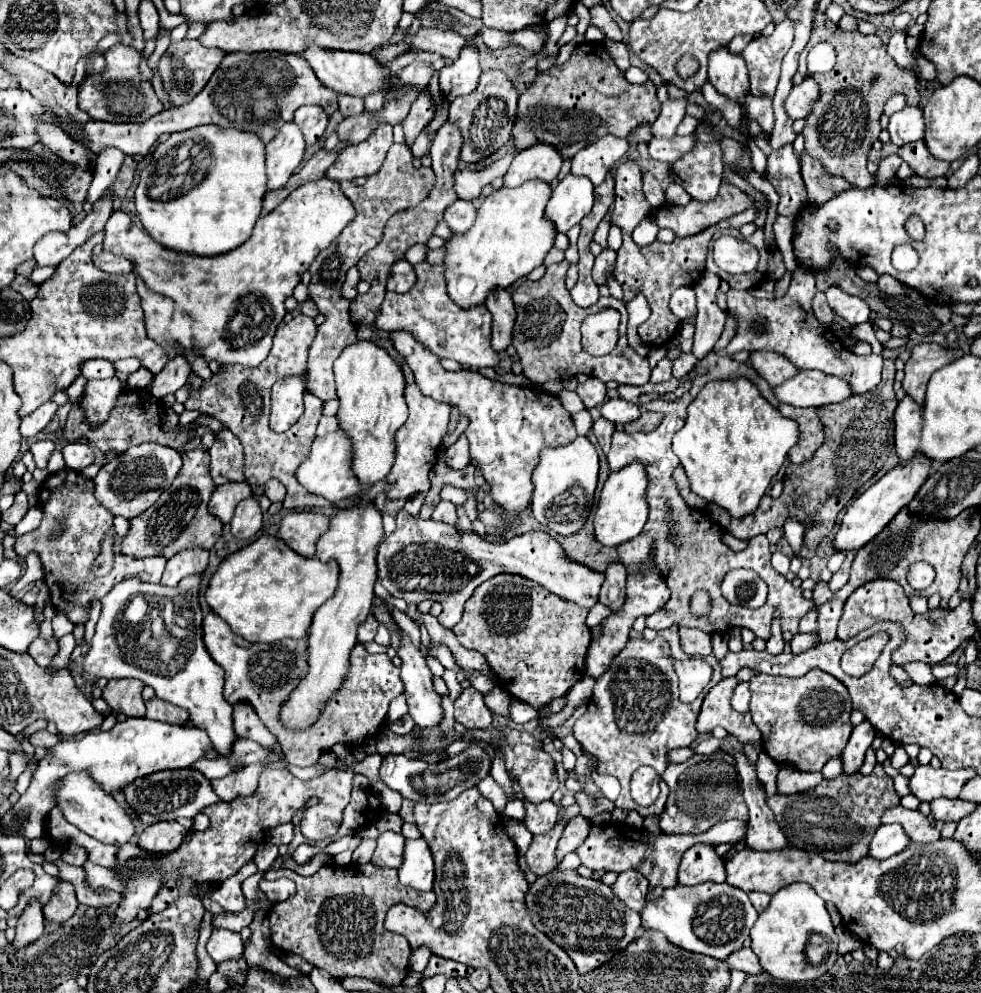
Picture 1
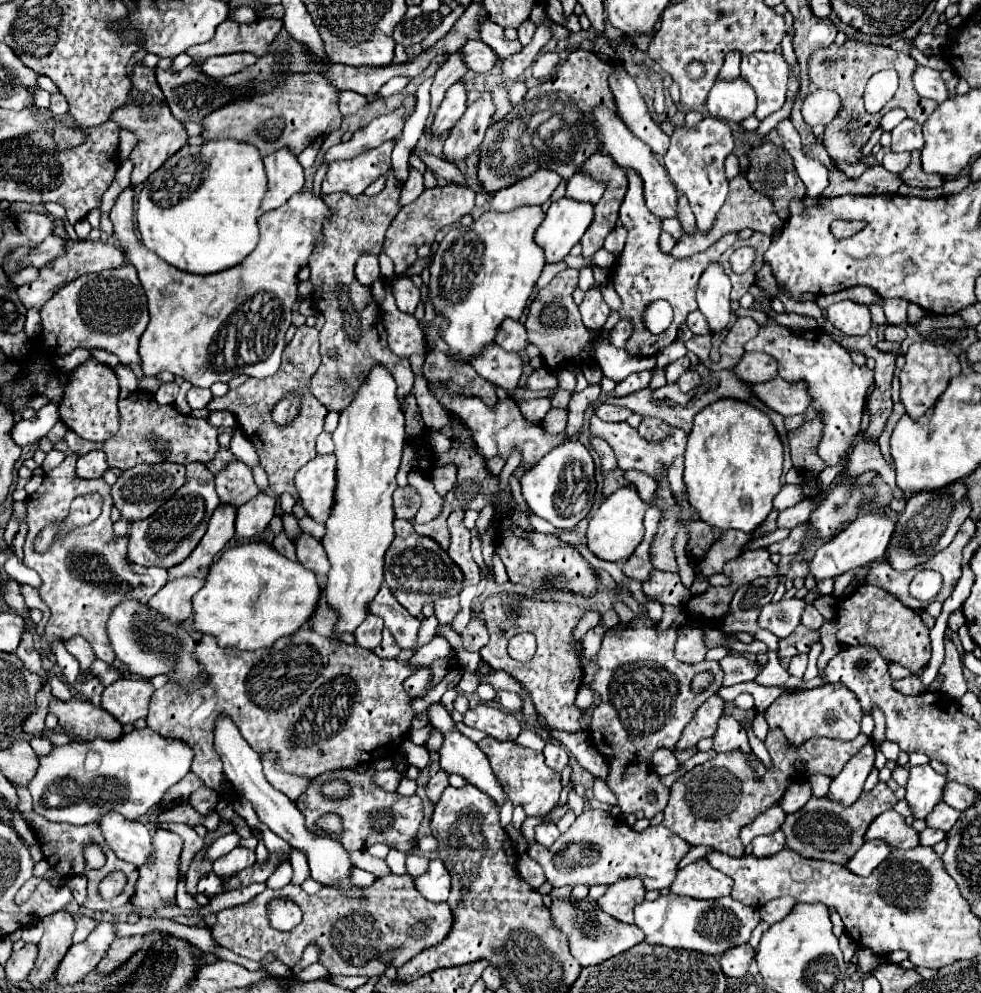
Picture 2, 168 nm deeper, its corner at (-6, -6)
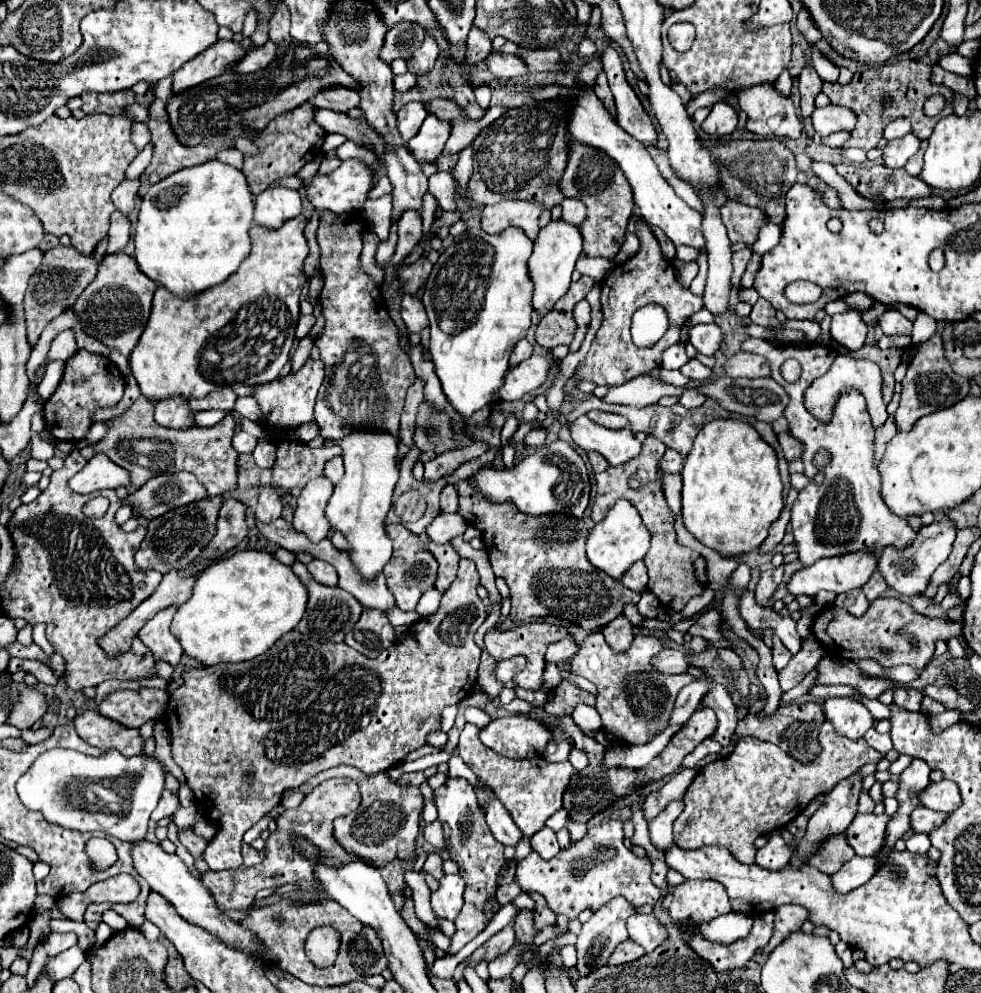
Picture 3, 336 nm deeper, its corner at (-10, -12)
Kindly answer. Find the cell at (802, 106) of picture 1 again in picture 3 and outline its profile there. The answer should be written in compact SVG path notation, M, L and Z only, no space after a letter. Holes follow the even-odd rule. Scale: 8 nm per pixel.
M826 105L826 107L816 107L812 113L812 125L816 133L822 137L836 133L836 131L850 131L856 125L856 115L854 111L842 107L842 105Z

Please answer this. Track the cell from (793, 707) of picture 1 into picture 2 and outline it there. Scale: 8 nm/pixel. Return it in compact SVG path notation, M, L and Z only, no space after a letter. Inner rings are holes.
M826 683L822 687L804 689L792 695L784 693L766 709L768 725L772 729L780 727L792 745L800 745L810 737L832 737L832 739L852 741L860 733L862 717L864 717L864 711L856 695L840 683Z

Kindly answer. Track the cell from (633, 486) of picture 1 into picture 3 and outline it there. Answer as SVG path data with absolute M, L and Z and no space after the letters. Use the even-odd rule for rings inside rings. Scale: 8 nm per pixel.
M620 499L608 511L608 515L600 523L596 523L596 527L590 531L586 541L586 557L600 571L608 573L614 579L620 579L630 569L632 563L644 559L648 547L650 547L650 533L642 525L638 511L630 505L630 501Z

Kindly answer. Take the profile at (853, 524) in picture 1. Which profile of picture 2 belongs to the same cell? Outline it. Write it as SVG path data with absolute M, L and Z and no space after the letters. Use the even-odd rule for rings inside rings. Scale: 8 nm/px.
M886 509L886 511L870 511L860 515L860 519L854 519L844 531L840 531L836 537L832 537L830 541L826 541L814 555L814 559L810 561L810 575L816 581L822 579L836 579L838 575L856 569L856 567L864 567L870 565L874 561L880 561L884 557L884 551L890 543L890 537L894 533L894 525L896 525L896 513Z

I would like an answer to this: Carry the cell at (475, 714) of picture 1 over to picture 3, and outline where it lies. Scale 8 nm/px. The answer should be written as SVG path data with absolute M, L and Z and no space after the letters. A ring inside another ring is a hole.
M504 715L482 727L478 737L484 745L504 757L524 759L542 755L552 733L528 715Z

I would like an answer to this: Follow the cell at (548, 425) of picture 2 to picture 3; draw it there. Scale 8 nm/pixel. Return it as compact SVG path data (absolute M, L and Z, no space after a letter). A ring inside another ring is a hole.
M545 428L531 430L524 439L524 442L531 447L541 447L545 444L547 431Z

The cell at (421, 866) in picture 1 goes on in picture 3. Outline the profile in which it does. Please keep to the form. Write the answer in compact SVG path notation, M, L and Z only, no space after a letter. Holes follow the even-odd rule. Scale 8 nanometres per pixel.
M444 875L440 887L432 893L432 909L438 917L454 921L458 911L462 909L462 893L464 881L460 875Z

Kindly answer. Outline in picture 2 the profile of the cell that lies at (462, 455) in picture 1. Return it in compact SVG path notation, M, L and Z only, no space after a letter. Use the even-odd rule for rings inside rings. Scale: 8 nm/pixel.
M454 465L436 467L436 469L432 471L432 475L430 475L430 479L434 479L432 483L434 483L438 495L442 495L442 497L444 497L444 495L454 487L454 483L456 483L456 467L454 467Z

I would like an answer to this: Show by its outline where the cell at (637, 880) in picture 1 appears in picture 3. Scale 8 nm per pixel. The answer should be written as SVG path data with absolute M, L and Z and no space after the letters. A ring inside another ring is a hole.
M614 897L610 903L602 905L584 925L582 925L582 933L578 935L578 943L576 943L576 949L578 949L578 963L576 963L576 969L578 969L578 975L586 975L586 973L592 973L594 969L600 969L606 959L610 957L610 953L614 951L614 947L628 939L628 931L626 931L626 917L638 913L638 909L634 905L630 905L630 901L626 901L626 897Z

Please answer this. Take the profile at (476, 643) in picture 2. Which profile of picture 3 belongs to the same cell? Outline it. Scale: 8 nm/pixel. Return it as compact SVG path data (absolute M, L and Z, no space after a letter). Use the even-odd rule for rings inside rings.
M460 559L458 577L444 591L440 609L434 615L424 617L424 619L420 619L420 623L412 625L406 639L394 643L390 649L386 649L386 653L378 655L376 659L364 657L356 649L350 649L346 643L318 643L318 641L314 641L314 639L310 639L304 633L294 629L294 631L286 633L286 637L278 639L272 649L268 649L262 657L256 657L254 661L244 661L244 663L234 663L234 665L210 665L210 667L200 667L200 669L188 669L182 673L184 683L180 685L180 689L170 693L170 699L168 699L170 703L164 711L164 717L166 717L168 731L170 731L172 757L174 757L176 765L184 771L186 783L194 791L196 807L204 817L212 819L218 825L218 833L212 837L212 841L208 843L208 849L204 851L204 861L208 863L208 867L212 871L224 871L224 869L234 869L234 867L242 865L242 853L240 853L242 835L246 833L246 829L250 829L254 823L258 823L266 811L270 811L274 805L280 803L280 795L286 789L296 789L302 783L306 783L310 777L318 775L320 771L326 771L326 769L332 769L338 765L352 765L366 775L376 775L384 769L398 765L410 751L414 751L426 743L426 735L440 727L442 709L448 705L460 703L476 687L482 649L474 643L474 633L478 631L478 627L484 623L484 619L488 615L482 599L476 593L478 585L480 585L480 577L478 577L478 571L474 567L474 561Z

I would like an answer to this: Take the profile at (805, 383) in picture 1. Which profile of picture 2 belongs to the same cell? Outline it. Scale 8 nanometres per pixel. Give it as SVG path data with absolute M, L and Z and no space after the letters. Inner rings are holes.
M774 377L766 383L754 383L750 385L750 391L766 407L780 413L782 417L802 413L810 405L810 397L806 393L804 383L788 383L780 377Z

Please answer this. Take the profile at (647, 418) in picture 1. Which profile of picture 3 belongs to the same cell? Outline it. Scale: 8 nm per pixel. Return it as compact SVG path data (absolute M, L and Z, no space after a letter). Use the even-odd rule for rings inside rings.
M648 435L638 459L634 459L622 467L608 467L606 471L598 473L596 475L598 495L596 495L596 503L592 507L592 519L594 519L594 523L602 521L618 499L628 499L638 509L646 529L652 535L650 551L644 557L644 563L648 567L648 577L650 577L648 589L660 599L660 603L664 607L680 611L682 605L686 605L686 601L690 597L700 595L706 589L708 579L706 579L706 559L700 553L692 551L690 547L680 545L676 539L674 515L666 505L664 487L662 487L660 459L664 457L666 449L668 447L662 441Z

